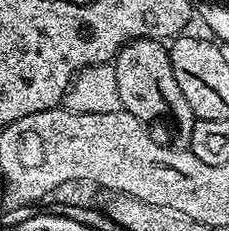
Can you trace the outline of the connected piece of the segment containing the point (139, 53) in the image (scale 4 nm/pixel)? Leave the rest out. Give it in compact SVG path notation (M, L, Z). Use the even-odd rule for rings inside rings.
M136 38L120 49L114 59L114 69L118 80L118 100L121 107L130 116L138 116L138 120L150 132L154 140L163 146L172 146L175 150L186 150L190 144L190 132L194 132L196 113L190 108L186 96L182 96L182 88L178 88L178 80L174 80L174 68L168 55L169 47L163 41L154 38Z

